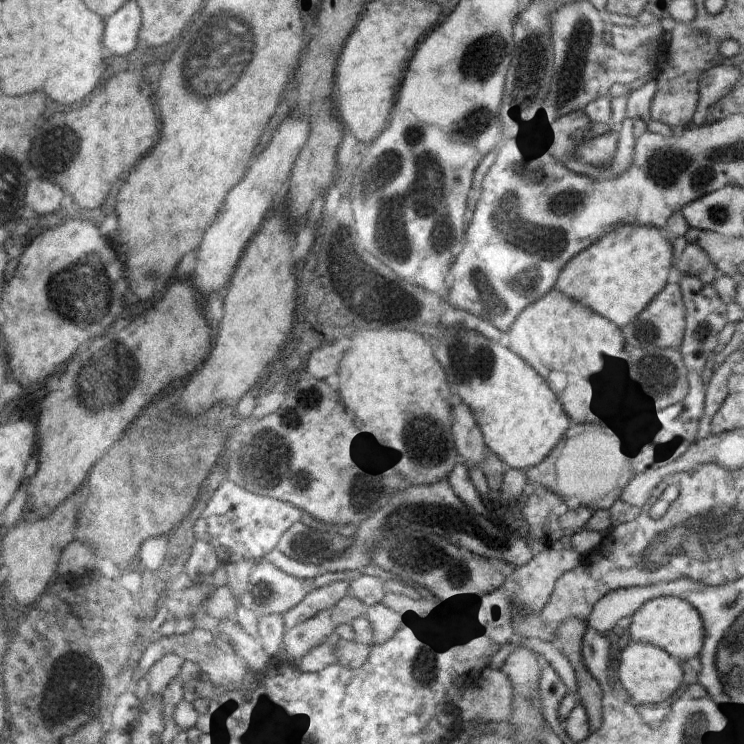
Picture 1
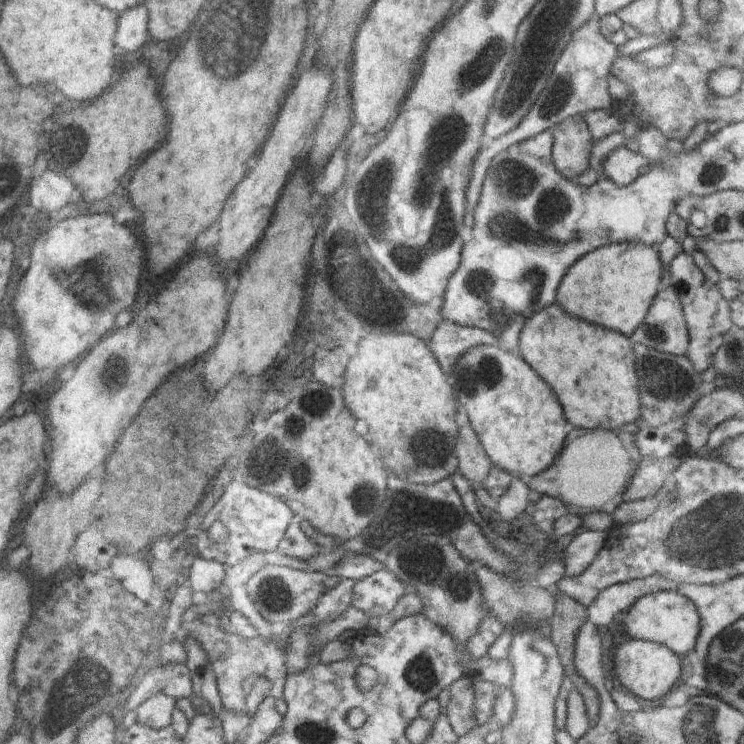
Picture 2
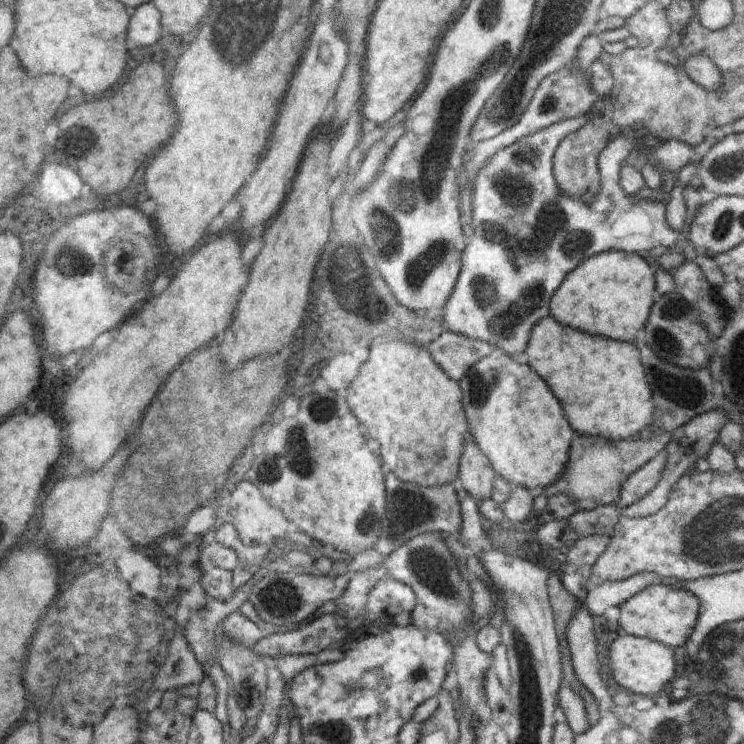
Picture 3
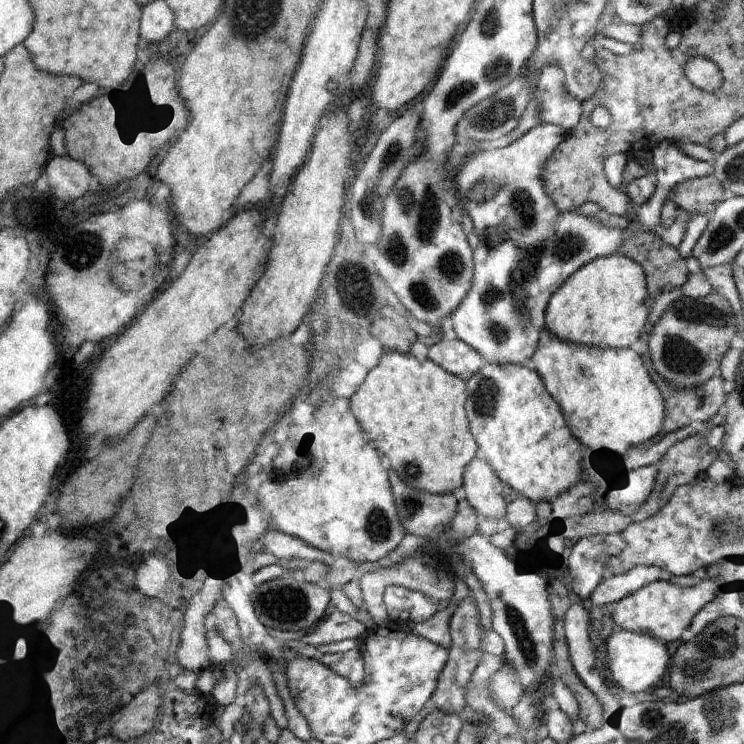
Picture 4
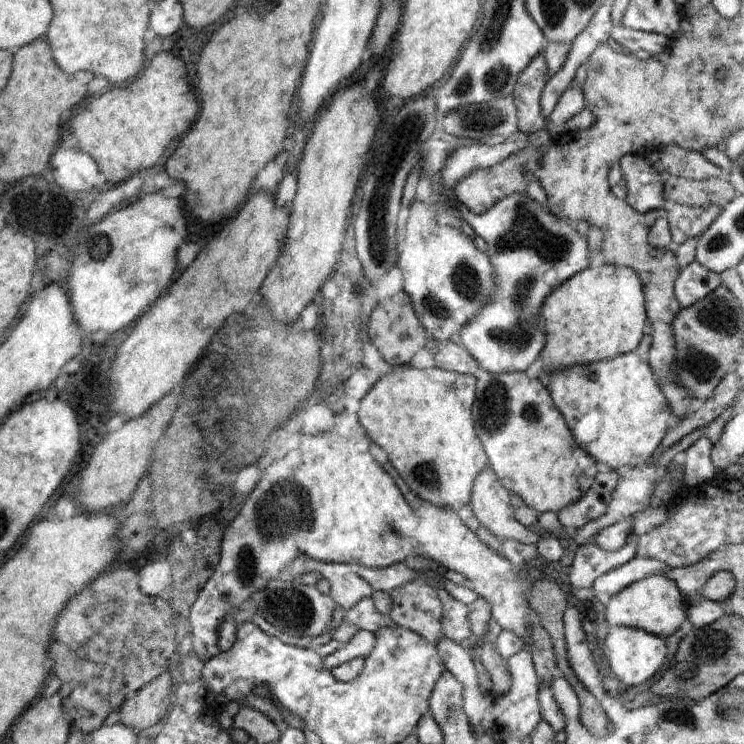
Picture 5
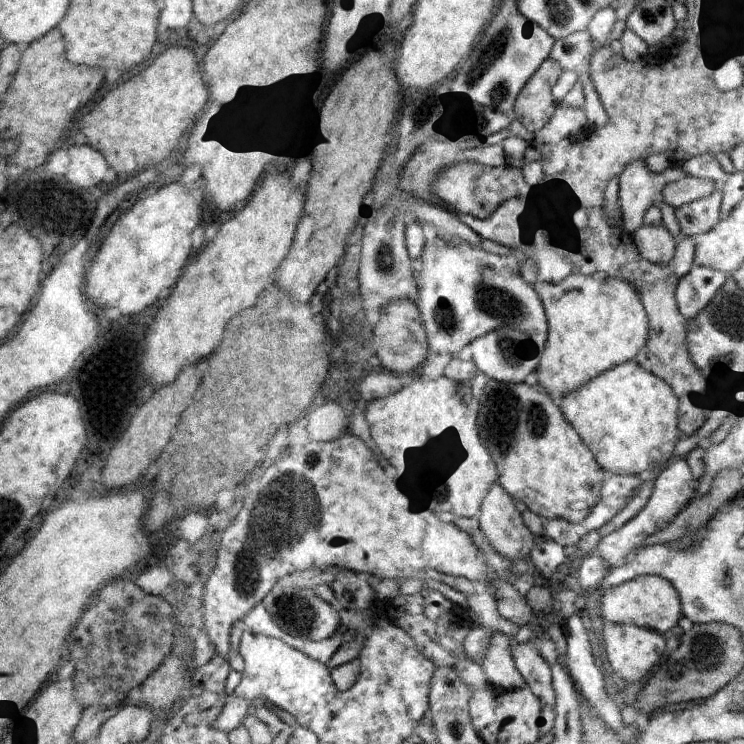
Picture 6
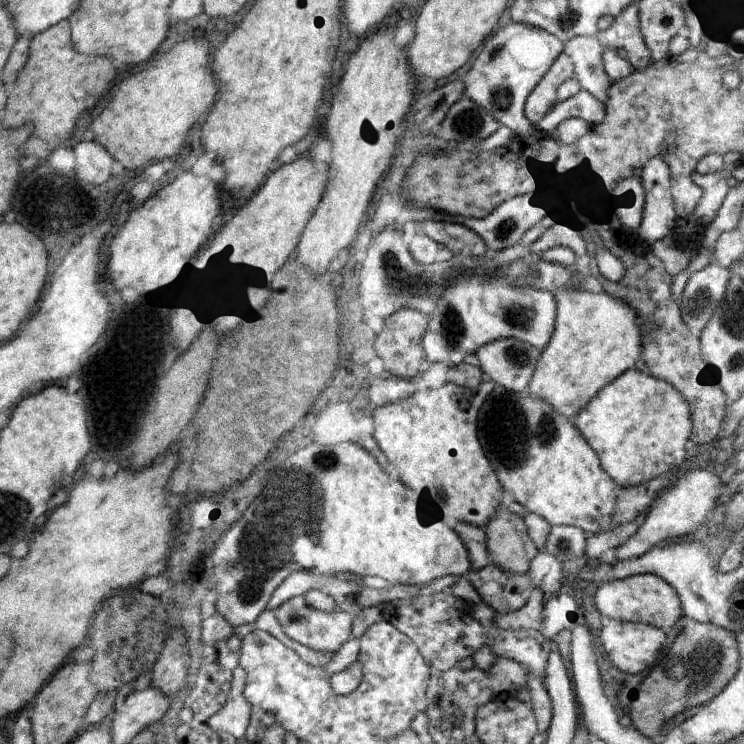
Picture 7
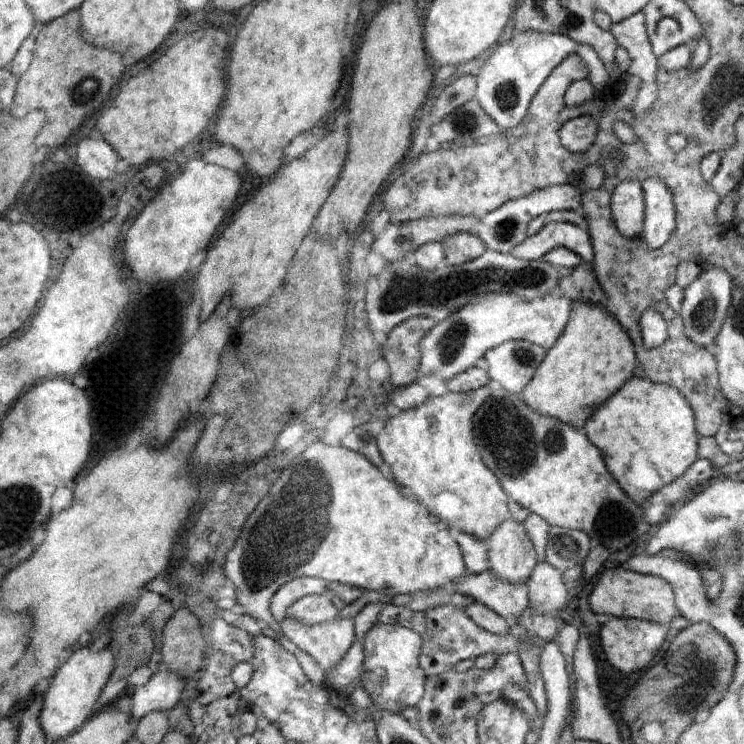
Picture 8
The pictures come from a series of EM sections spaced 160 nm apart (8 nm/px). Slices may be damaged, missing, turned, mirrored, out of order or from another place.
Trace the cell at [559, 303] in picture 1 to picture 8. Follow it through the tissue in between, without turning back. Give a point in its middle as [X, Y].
[649, 430]

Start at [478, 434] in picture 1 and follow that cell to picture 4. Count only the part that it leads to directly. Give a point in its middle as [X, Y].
[484, 489]

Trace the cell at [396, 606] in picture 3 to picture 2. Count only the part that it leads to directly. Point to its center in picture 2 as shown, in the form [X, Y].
[379, 594]

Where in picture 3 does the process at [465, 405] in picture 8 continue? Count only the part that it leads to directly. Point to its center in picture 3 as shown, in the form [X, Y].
[410, 407]

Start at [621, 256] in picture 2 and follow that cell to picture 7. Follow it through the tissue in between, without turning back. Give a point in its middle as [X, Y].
[597, 338]

